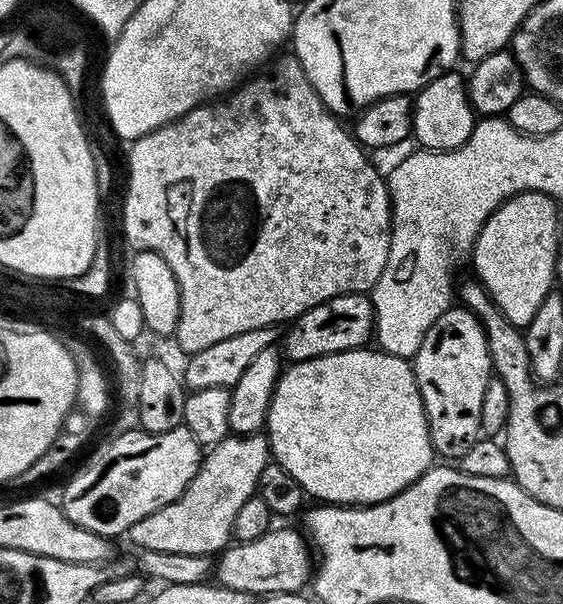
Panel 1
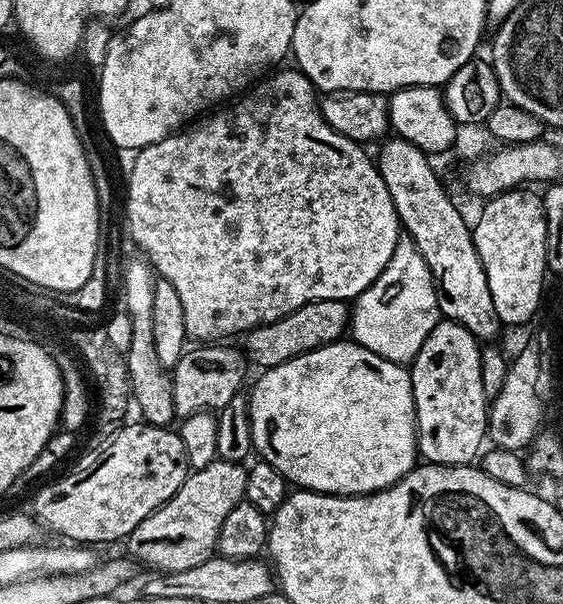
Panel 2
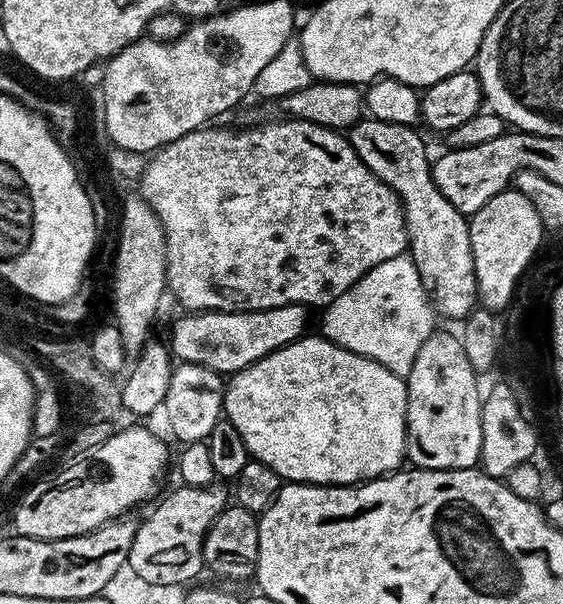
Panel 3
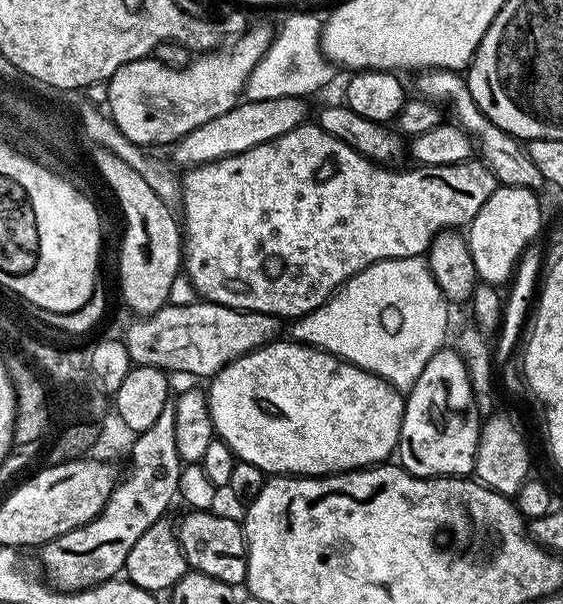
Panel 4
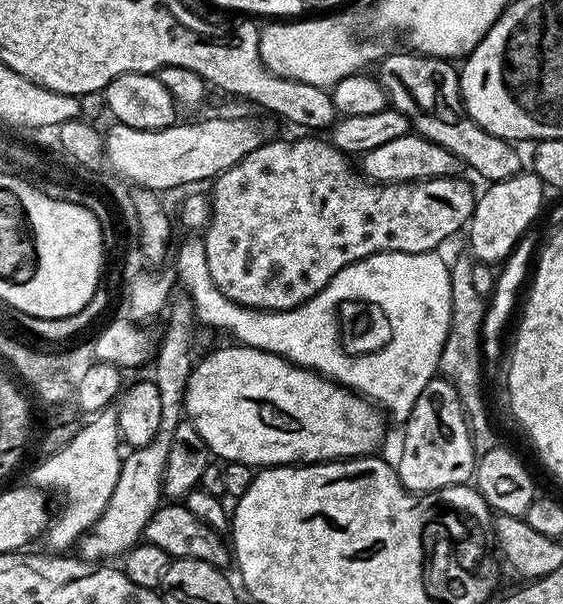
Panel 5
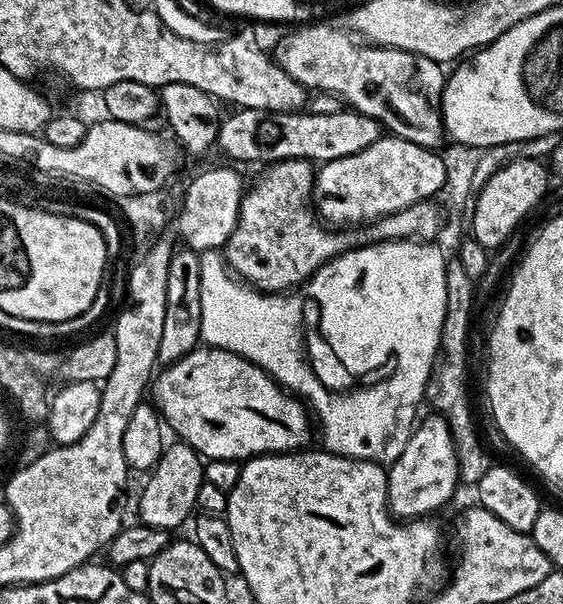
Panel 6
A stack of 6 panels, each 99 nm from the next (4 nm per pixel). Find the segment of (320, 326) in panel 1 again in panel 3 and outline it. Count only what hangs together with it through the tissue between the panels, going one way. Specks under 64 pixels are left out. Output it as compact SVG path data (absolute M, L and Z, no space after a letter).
M291 304L278 306L261 312L193 312L184 317L172 328L171 353L177 361L185 364L201 364L210 366L221 374L235 374L244 368L251 368L254 362L267 360L268 355L277 352L282 346L294 344L309 331L307 304Z

